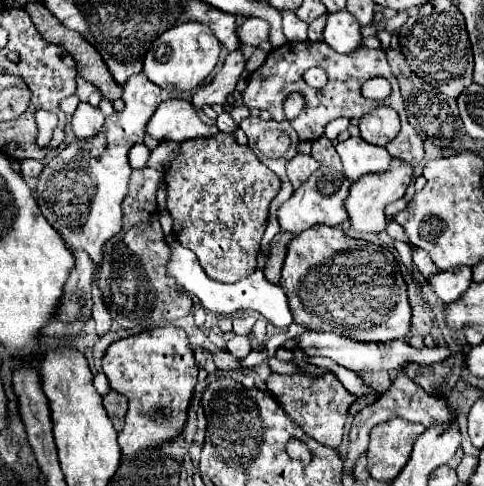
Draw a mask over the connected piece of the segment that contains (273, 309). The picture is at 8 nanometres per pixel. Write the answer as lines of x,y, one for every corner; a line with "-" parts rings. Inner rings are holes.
179,243
171,245
171,259
167,263
167,269
171,271
171,275
175,279
179,279
179,283
189,293
199,297
201,305
209,311
235,313
239,309
255,309
263,317
267,317
275,327
289,327
293,323
293,317
291,317
291,311
289,311
289,305
287,305
287,297
283,295
283,289
275,287
273,283
267,283
267,279
263,277
263,271
259,271
259,269
253,271
251,275
247,275
245,279
237,281
237,283
231,283
231,285
219,283
219,281
213,281
211,277
207,277
205,271
201,269
197,257
193,255
193,251
189,251
187,247
183,247

